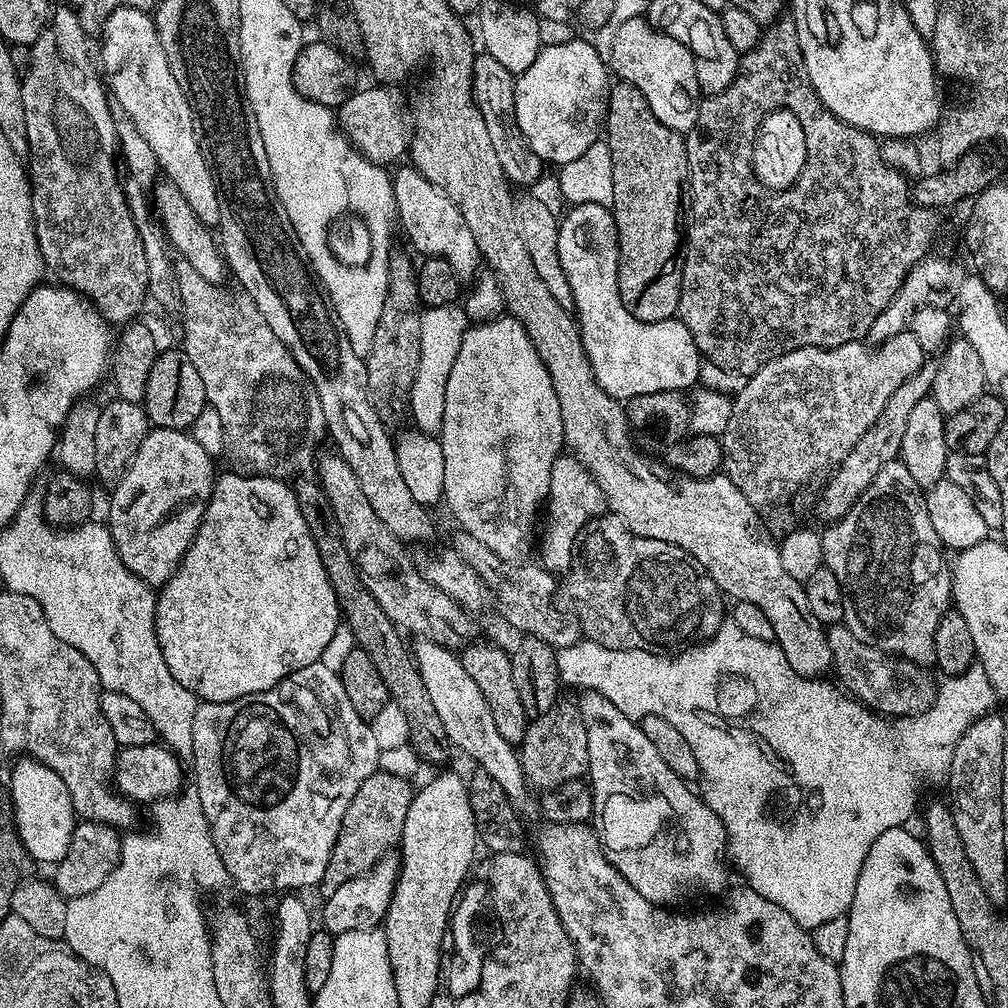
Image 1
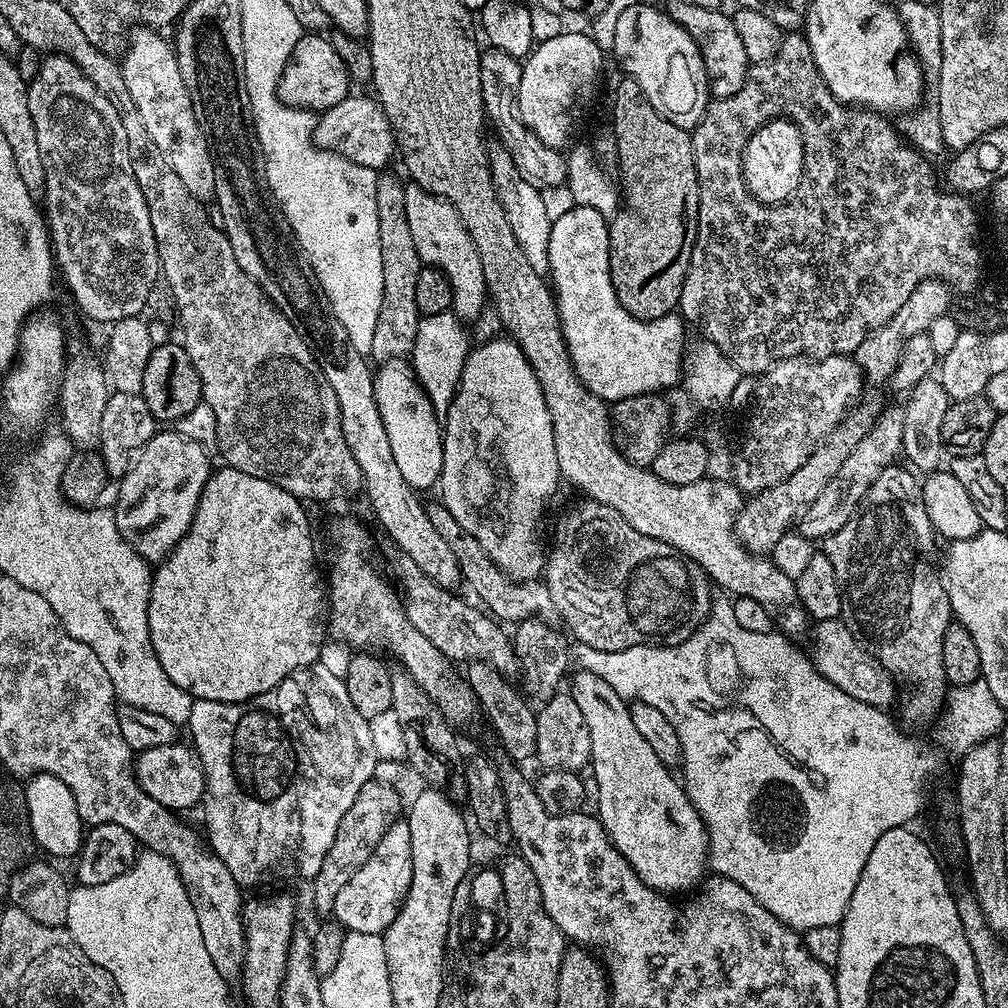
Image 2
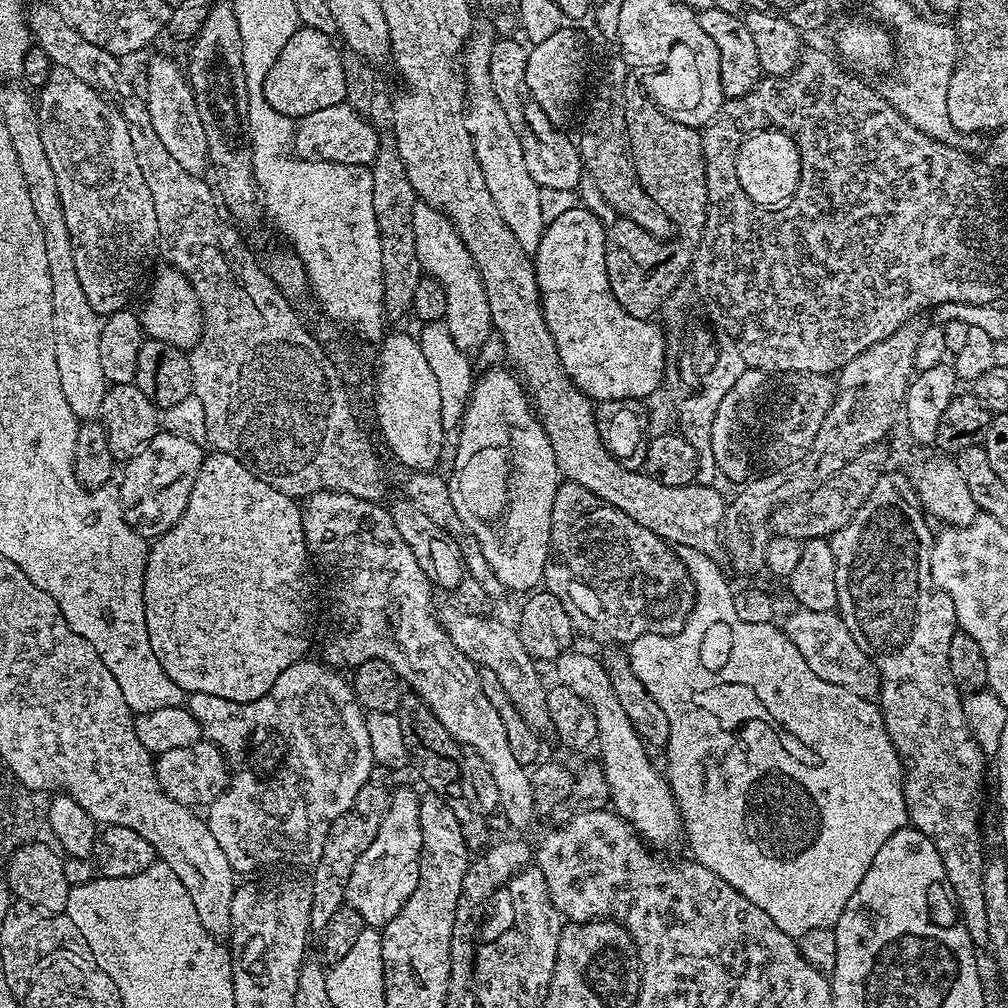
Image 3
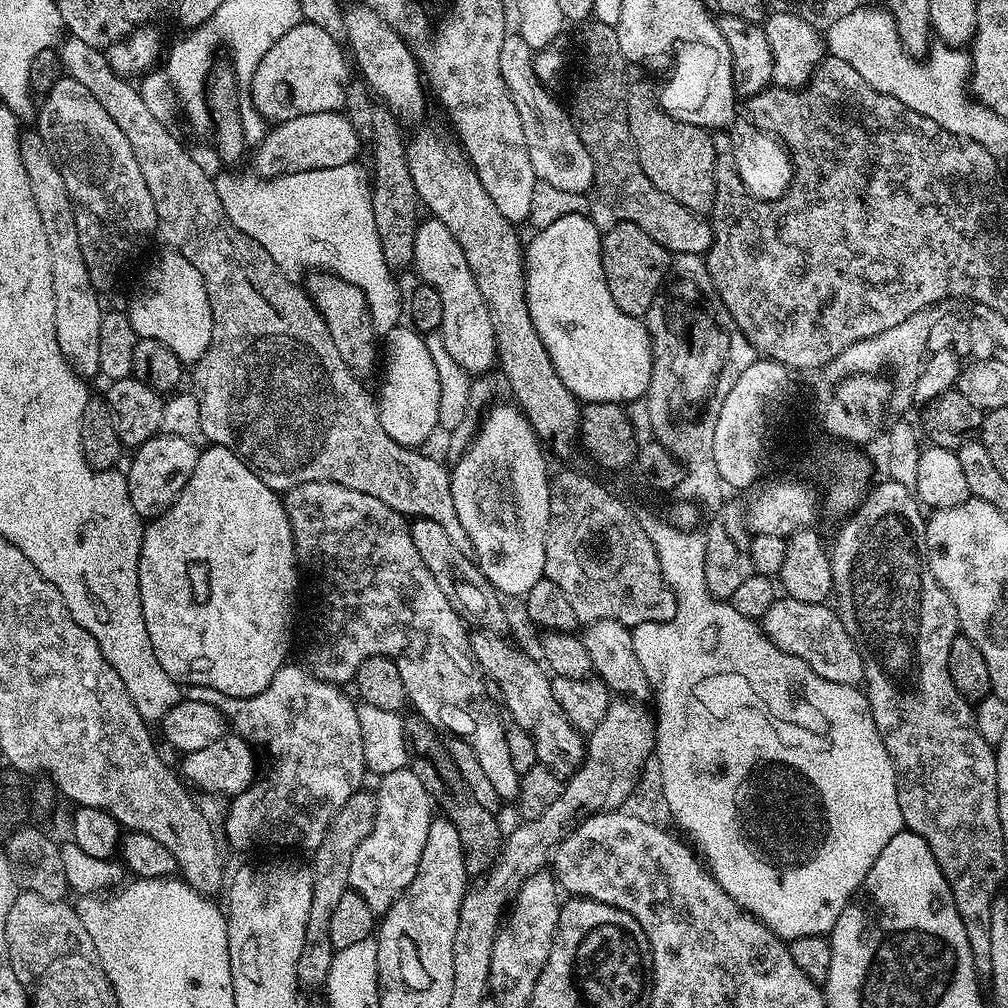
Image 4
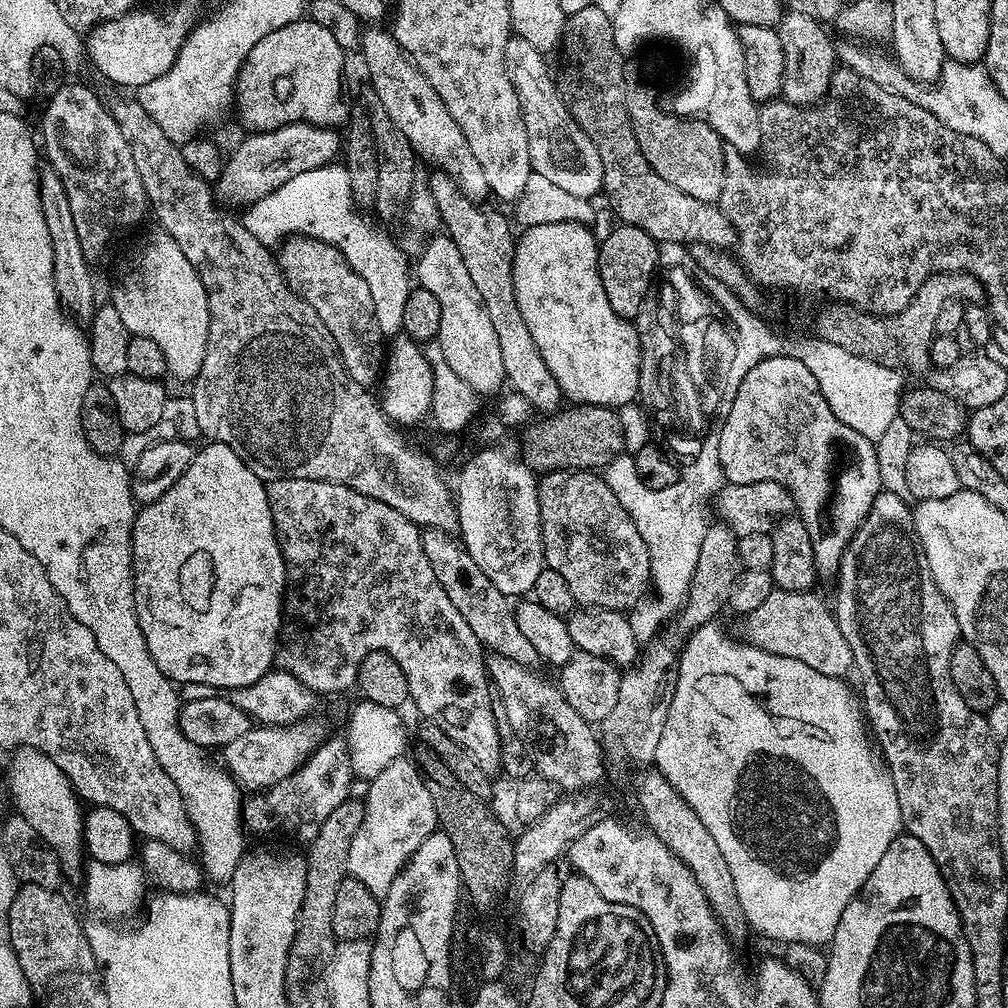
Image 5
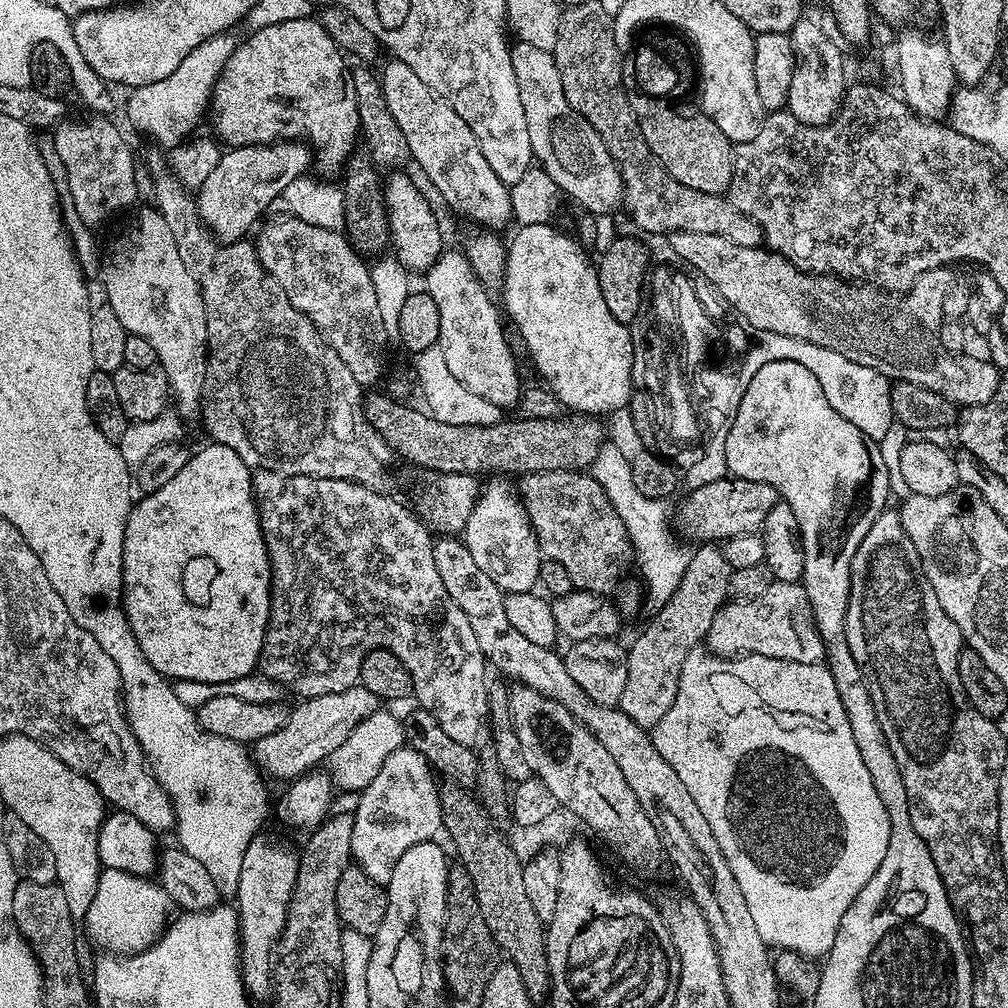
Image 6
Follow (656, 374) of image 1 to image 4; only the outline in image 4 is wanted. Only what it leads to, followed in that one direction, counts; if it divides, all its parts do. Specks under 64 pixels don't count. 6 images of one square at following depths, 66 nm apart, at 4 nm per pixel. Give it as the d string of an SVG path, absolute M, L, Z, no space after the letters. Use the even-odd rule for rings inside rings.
M565 212L557 215L532 241L527 241L524 248L524 281L526 282L526 304L530 306L530 318L534 322L534 330L538 330L538 338L542 338L542 346L546 346L546 354L550 354L550 362L554 362L554 370L558 370L558 378L566 382L566 390L576 395L577 400L593 404L594 402L614 402L624 404L643 397L653 387L652 384L652 340L645 321L638 316L631 316L618 310L618 302L610 298L610 286L606 286L606 274L602 270L602 233L594 226L591 215L583 212Z

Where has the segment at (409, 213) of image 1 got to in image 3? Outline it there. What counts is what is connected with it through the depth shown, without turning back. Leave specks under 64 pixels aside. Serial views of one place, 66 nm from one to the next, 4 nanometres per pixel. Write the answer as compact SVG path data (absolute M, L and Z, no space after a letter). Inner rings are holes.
M423 202L414 206L414 238L418 246L421 273L442 282L442 290L446 290L446 314L442 322L450 330L454 346L463 352L475 353L475 348L482 347L487 342L488 335L493 335L494 329L490 318L490 302L486 298L478 266L474 266L474 258L470 258L470 250L466 250L450 218Z

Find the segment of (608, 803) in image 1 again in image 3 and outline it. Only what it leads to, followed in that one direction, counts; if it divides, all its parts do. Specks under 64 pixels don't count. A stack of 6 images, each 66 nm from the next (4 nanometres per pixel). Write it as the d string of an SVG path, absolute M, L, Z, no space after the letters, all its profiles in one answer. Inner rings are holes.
M576 651L563 652L555 660L555 679L567 685L570 690L574 690L574 694L578 694L578 698L582 698L594 714L598 749L600 748L598 760L608 782L611 807L616 815L627 820L641 840L649 845L660 849L668 848L679 840L681 843L680 807L676 805L672 787L668 785L661 769L659 772L652 765L652 760L648 757L650 752L644 739L634 730L630 718L626 718L626 710L622 710L621 704L618 703L618 694L614 694L614 686L606 664L595 660L588 652Z

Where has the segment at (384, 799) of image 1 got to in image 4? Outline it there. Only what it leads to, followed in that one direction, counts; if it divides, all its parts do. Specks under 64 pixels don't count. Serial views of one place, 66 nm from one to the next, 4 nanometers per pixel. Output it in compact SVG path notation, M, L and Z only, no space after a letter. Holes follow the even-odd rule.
M357 790L346 798L342 810L334 814L322 842L314 849L311 857L314 874L314 890L310 898L310 922L306 922L306 942L298 958L298 984L301 989L325 987L328 971L332 965L334 949L330 942L330 914L334 914L334 905L342 899L342 894L349 891L350 858L358 850L362 838L370 834L376 817L376 797L371 791Z

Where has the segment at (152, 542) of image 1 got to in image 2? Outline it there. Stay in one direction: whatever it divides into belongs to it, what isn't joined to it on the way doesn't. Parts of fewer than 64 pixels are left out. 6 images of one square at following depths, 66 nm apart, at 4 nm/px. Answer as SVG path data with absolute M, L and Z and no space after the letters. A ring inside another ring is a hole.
M175 430L157 431L155 436L146 442L140 456L132 469L119 481L120 493L116 496L114 515L118 534L135 552L147 562L159 562L178 546L178 542L190 530L190 522L198 510L198 502L202 498L202 490L210 475L208 468L209 449L198 446L198 442L190 442L182 433Z

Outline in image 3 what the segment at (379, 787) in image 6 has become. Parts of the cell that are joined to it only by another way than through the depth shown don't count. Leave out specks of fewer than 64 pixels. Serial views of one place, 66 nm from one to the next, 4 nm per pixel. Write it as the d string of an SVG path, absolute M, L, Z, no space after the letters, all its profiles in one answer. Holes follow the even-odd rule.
M400 788L389 795L388 809L382 818L382 826L378 826L378 834L374 834L374 842L370 842L370 846L362 850L362 858L354 862L354 874L350 874L350 882L346 886L344 898L347 907L358 910L358 914L362 914L367 927L377 930L384 929L399 914L402 906L406 906L410 894L414 894L414 886L418 886L421 850L420 796L412 788Z

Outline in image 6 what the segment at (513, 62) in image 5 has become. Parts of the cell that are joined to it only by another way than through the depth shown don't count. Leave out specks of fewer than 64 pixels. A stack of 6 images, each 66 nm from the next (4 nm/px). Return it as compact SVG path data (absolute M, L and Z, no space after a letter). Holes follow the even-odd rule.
M530 42L513 43L511 49L514 78L518 78L522 110L526 110L526 126L530 129L535 163L544 168L565 197L568 195L586 211L596 216L615 213L624 198L620 171L598 130L594 130L594 126L590 126L590 122L566 102L556 59L551 52L530 46Z

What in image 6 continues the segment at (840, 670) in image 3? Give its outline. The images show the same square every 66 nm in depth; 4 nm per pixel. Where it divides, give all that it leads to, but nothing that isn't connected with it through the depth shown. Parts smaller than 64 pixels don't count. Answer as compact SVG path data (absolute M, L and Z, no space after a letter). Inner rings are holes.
M773 580L764 593L753 600L737 600L725 602L718 610L714 622L710 622L710 630L706 637L707 651L721 658L738 656L765 656L803 664L818 664L825 659L824 640L818 634L816 623L810 610L810 602L806 598L803 583L782 582Z

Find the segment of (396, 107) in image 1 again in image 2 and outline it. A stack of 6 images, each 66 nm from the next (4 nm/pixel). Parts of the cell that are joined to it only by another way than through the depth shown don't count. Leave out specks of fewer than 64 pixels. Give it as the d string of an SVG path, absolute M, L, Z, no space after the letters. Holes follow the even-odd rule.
M350 94L338 106L330 106L319 113L312 141L327 152L338 154L342 158L350 158L350 162L358 162L358 166L366 166L384 170L397 155L396 135L392 133L392 124L386 118L380 101L368 96Z

